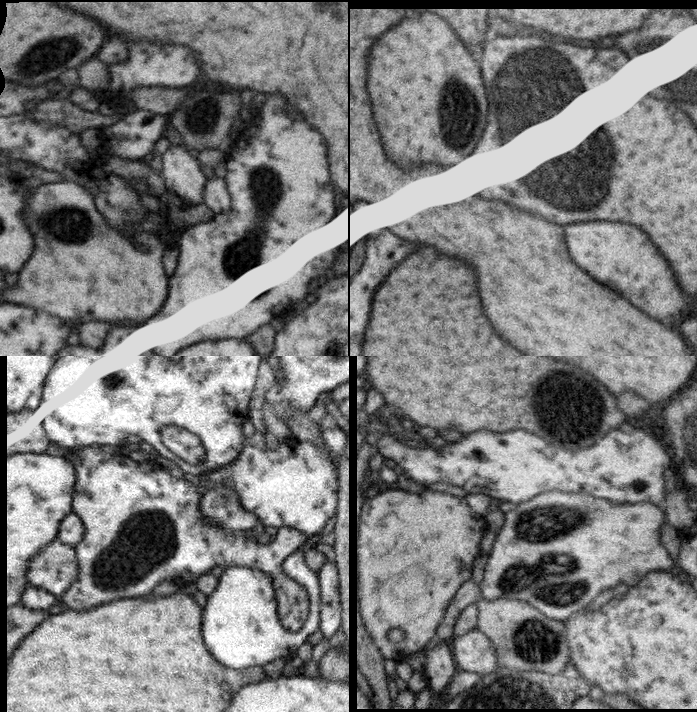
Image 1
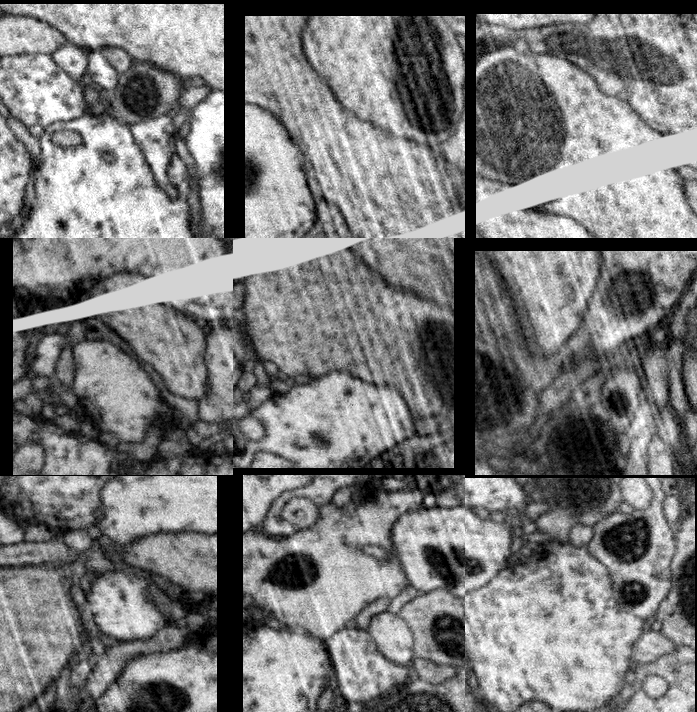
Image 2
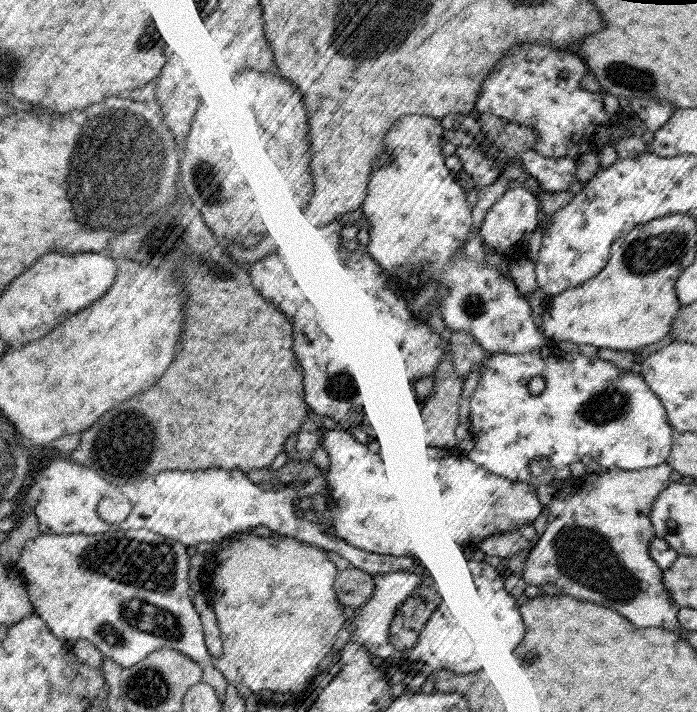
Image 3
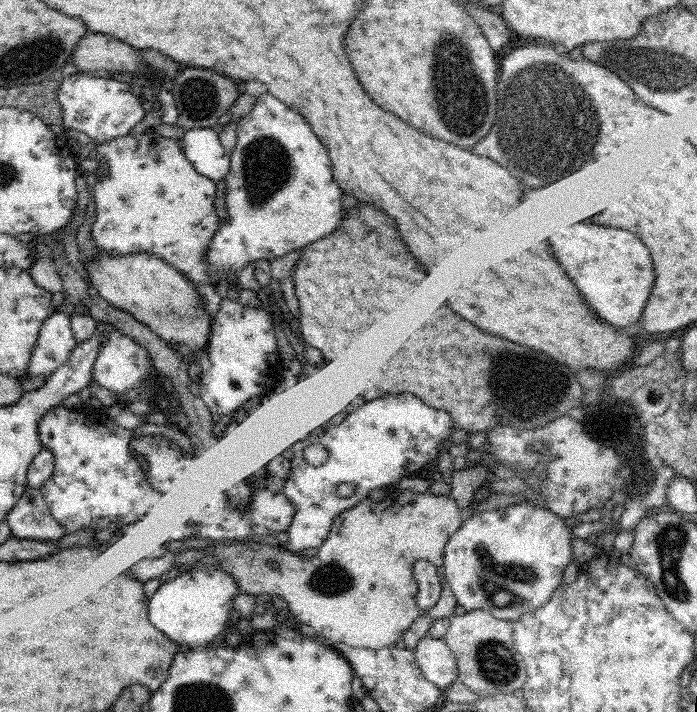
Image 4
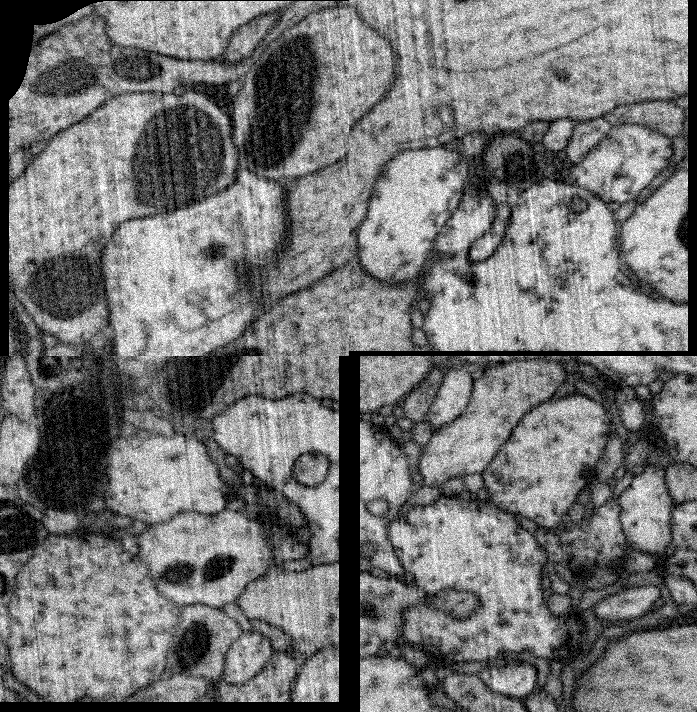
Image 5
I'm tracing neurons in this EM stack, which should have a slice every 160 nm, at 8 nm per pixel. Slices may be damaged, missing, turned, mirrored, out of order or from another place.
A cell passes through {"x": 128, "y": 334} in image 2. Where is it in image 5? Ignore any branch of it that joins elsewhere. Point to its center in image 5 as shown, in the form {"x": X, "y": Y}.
{"x": 499, "y": 397}

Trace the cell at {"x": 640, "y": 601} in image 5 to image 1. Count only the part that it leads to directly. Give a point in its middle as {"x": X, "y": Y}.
{"x": 52, "y": 570}

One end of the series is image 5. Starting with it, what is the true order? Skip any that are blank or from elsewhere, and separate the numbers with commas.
5, 2, 4, 1, 3

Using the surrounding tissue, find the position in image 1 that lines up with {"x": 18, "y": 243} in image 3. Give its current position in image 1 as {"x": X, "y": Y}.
{"x": 669, "y": 218}

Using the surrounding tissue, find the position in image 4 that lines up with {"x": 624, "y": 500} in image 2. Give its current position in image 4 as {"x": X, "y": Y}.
{"x": 664, "y": 492}

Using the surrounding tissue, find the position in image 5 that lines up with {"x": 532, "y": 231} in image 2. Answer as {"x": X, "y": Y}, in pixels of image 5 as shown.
{"x": 160, "y": 237}

